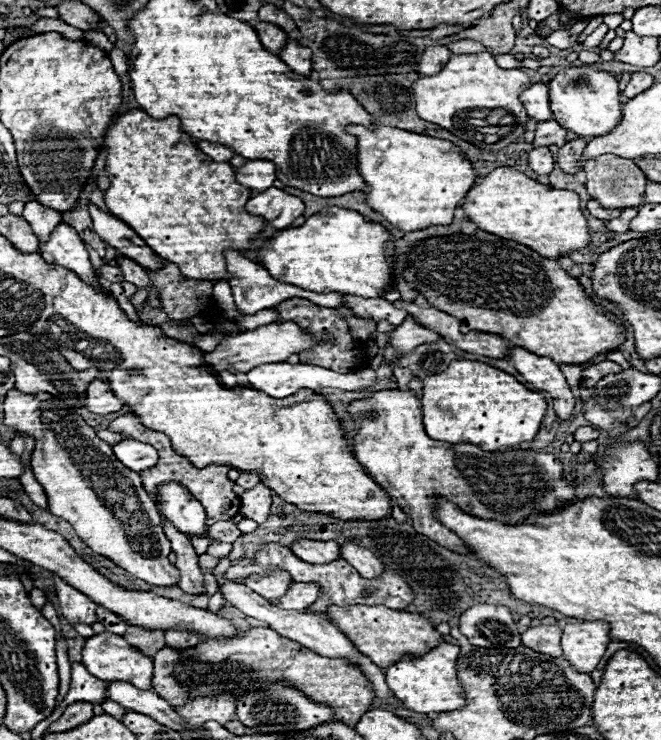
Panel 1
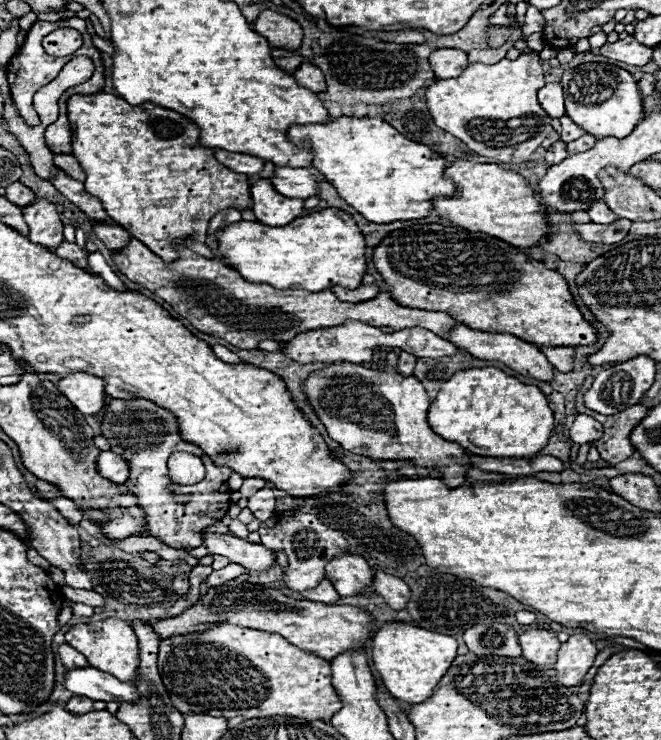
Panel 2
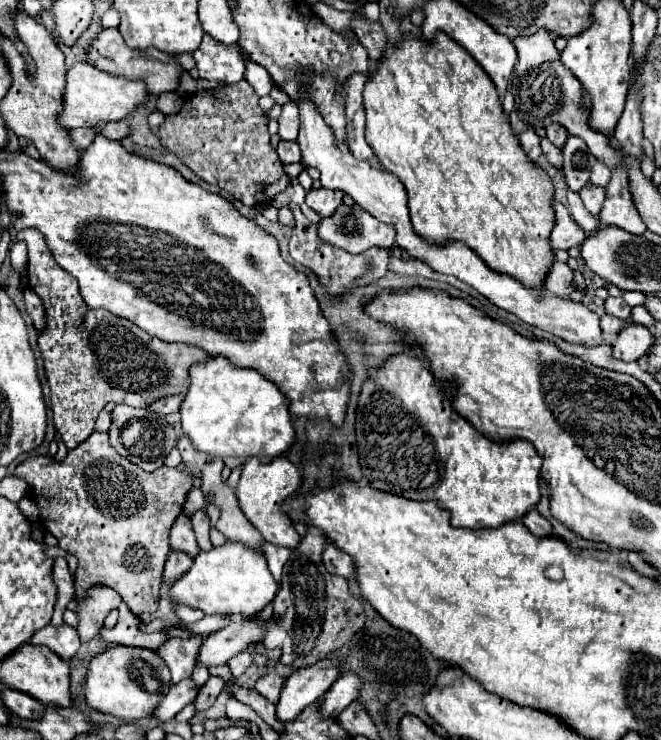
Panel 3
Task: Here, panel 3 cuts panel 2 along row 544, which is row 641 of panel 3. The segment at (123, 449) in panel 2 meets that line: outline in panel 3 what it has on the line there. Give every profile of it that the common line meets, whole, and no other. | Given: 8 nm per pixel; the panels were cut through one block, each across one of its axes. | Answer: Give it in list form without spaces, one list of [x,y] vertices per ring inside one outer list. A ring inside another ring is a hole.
[[[200,636],[198,638],[168,638],[168,642],[164,642],[158,648],[160,658],[168,664],[170,672],[172,672],[172,684],[190,678],[192,670],[194,670],[194,660],[196,660],[196,652],[200,650]]]

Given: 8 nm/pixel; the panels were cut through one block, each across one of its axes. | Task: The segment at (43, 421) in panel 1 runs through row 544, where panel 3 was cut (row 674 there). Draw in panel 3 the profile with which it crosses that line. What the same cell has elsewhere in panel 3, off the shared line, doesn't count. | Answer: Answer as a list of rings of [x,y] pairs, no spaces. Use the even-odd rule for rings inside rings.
[[[116,646],[98,654],[86,674],[86,704],[102,714],[112,714],[122,720],[146,718],[156,710],[156,704],[170,688],[170,672],[164,660],[146,648]]]

